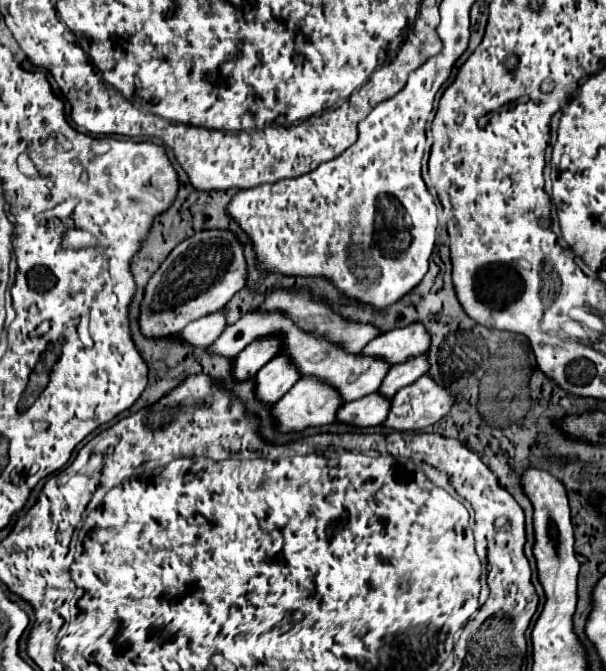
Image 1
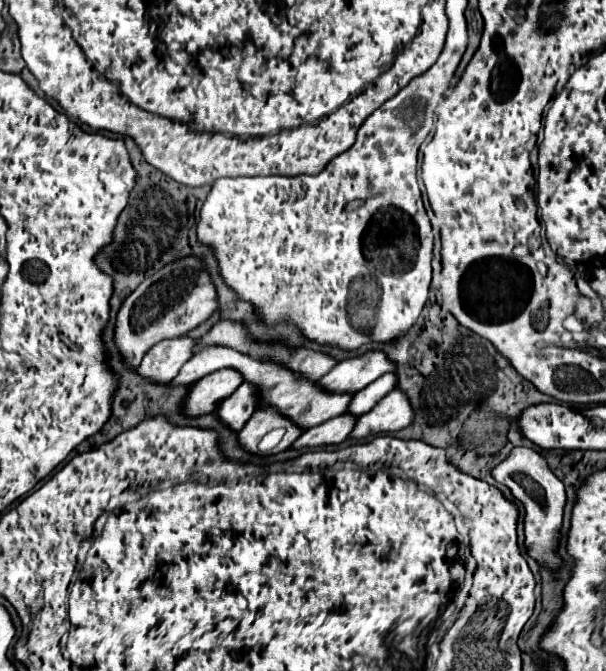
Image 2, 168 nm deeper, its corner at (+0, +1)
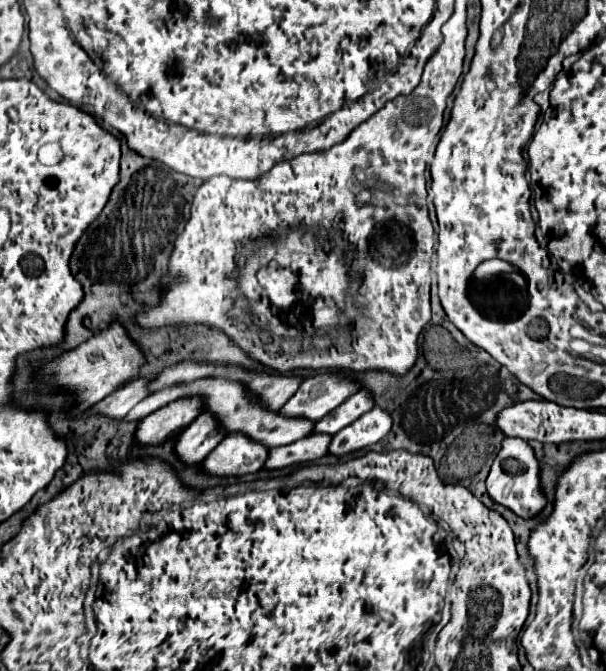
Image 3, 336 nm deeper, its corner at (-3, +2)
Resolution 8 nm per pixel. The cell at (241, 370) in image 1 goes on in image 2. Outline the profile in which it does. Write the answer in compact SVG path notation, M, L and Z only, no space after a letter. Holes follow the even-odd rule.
M218 370L198 380L188 388L186 398L182 400L182 412L186 416L202 416L216 410L216 406L228 398L242 384L242 376L236 370Z

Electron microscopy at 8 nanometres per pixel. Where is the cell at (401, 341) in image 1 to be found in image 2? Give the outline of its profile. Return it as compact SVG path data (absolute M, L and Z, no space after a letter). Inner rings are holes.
M368 352L336 364L316 384L332 394L356 394L386 372L394 372L394 364L386 358L386 354Z

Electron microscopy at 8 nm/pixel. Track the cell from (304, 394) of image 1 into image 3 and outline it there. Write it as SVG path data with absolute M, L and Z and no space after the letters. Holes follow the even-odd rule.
M245 433L227 435L213 453L209 453L203 461L203 469L209 475L229 477L229 475L245 475L255 473L265 465L269 457L269 447L253 441Z

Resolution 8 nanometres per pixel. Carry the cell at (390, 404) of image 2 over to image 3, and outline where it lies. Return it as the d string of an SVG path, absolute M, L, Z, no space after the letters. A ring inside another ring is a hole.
M373 407L369 413L361 415L353 425L347 425L345 429L333 435L329 453L347 455L351 451L365 449L381 441L391 431L391 425L393 425L391 415L381 407Z

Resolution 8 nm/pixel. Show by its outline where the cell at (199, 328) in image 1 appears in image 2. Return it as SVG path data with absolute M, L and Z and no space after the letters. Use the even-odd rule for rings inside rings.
M170 338L150 348L138 368L138 376L154 384L168 384L190 360L194 338Z

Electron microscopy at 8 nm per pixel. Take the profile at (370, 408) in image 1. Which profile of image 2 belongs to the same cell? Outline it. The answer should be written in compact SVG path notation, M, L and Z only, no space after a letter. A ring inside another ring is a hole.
M342 414L338 418L332 418L330 422L324 422L320 426L314 426L298 438L290 448L302 450L302 448L318 448L318 446L330 446L330 444L340 444L348 438L356 422L356 416L352 414Z

